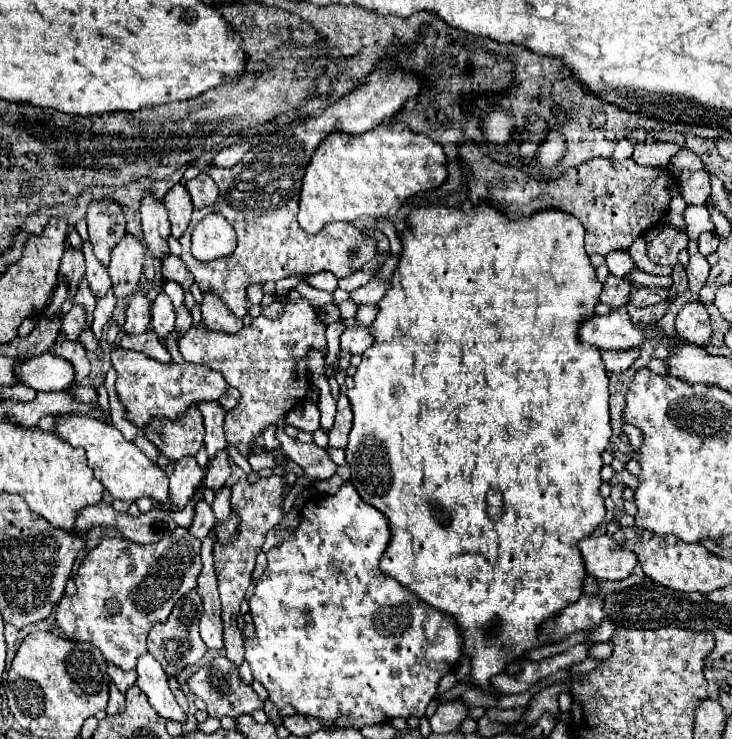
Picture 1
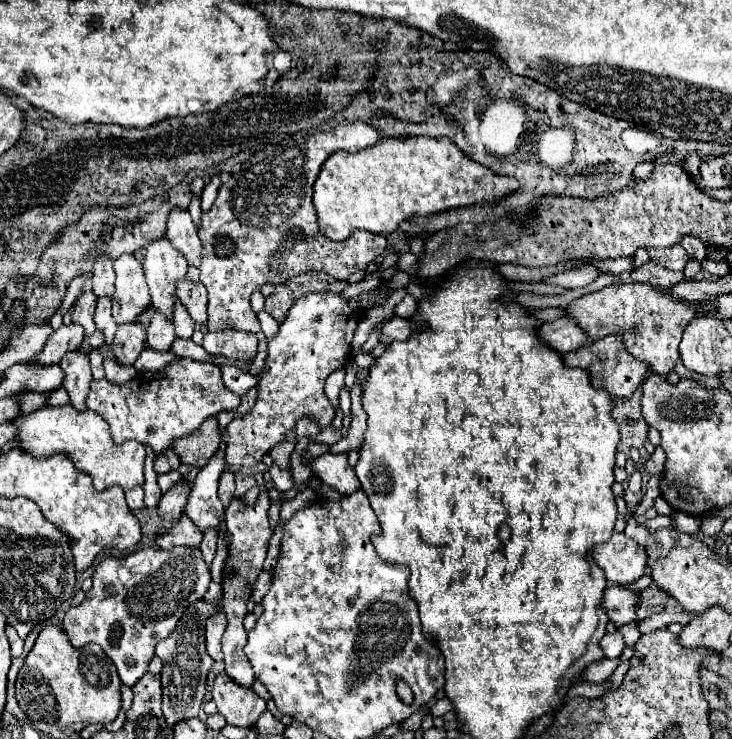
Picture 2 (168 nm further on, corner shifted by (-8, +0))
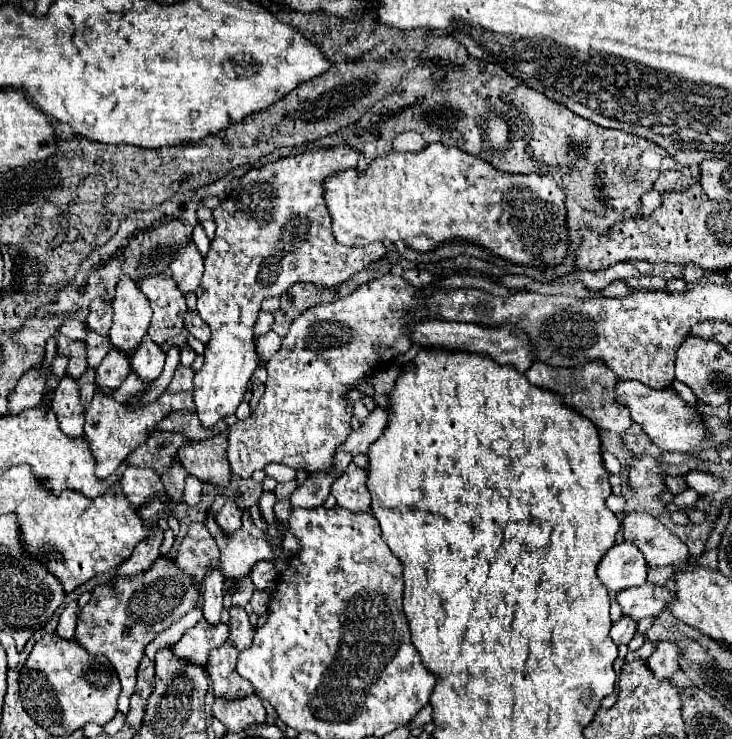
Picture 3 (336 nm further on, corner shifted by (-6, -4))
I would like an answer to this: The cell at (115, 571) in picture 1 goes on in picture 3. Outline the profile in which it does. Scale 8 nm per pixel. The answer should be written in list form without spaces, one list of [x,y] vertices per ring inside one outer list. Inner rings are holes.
[[[158,558],[150,570],[136,574],[134,578],[114,578],[112,584],[106,582],[98,586],[92,592],[90,602],[82,608],[76,642],[90,654],[106,656],[116,668],[122,684],[118,712],[124,716],[130,708],[130,696],[136,686],[136,668],[146,644],[194,608],[194,594],[198,594],[198,588],[192,586],[190,576],[178,570],[178,566],[168,558]]]

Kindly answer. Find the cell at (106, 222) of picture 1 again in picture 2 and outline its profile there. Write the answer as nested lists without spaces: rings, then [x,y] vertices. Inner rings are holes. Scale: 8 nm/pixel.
[[[104,252],[98,254],[96,264],[94,264],[94,276],[92,276],[92,290],[96,290],[98,296],[112,296],[114,290],[114,268],[112,268],[112,258]]]

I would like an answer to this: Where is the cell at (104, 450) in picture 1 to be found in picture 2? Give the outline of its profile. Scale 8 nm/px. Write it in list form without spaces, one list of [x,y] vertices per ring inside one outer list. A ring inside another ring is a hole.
[[[72,404],[64,406],[44,406],[32,414],[24,414],[14,420],[18,426],[20,448],[32,456],[48,456],[54,452],[66,452],[74,466],[88,472],[94,480],[96,490],[104,490],[112,484],[122,486],[122,490],[132,490],[144,486],[144,446],[136,440],[122,444],[112,442],[108,422],[98,418],[92,410],[76,410]]]

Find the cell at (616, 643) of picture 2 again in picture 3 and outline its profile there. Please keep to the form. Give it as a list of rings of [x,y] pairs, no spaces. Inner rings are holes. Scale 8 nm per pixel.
[[[622,616],[618,622],[612,624],[612,630],[610,630],[610,636],[612,640],[620,646],[620,644],[628,644],[630,638],[636,634],[636,628],[638,628],[638,622],[630,616]]]

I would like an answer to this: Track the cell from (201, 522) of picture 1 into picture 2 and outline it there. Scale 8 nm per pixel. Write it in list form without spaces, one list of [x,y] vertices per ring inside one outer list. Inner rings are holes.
[[[208,528],[204,532],[202,542],[200,542],[200,550],[202,550],[202,554],[204,554],[204,558],[206,558],[208,564],[212,564],[212,558],[216,554],[216,538],[218,538],[218,532],[212,530],[212,528]]]

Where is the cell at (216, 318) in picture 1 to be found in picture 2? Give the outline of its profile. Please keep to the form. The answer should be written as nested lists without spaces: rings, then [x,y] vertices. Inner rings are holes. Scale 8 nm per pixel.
[[[228,326],[226,330],[206,332],[202,348],[214,356],[226,356],[228,360],[242,360],[250,364],[258,350],[258,338],[252,332]]]

